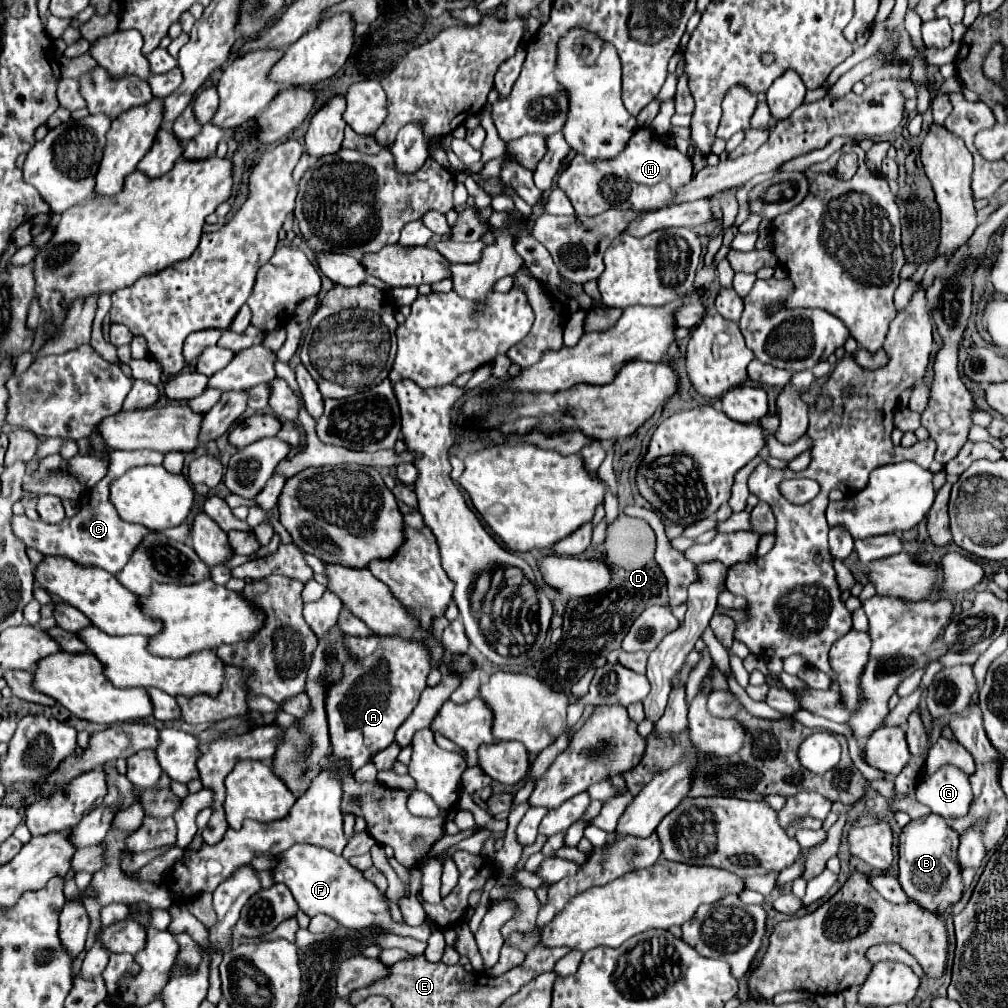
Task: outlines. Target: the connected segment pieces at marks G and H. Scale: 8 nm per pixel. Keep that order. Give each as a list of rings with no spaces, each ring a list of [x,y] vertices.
[[[943,768],[917,786],[917,800],[951,822],[969,814],[973,792],[959,768]]]
[[[639,128],[627,142],[627,148],[611,160],[595,160],[577,154],[557,176],[557,186],[569,196],[575,214],[597,216],[607,208],[657,210],[667,206],[671,190],[693,176],[691,162],[673,146],[657,140],[651,128]]]

